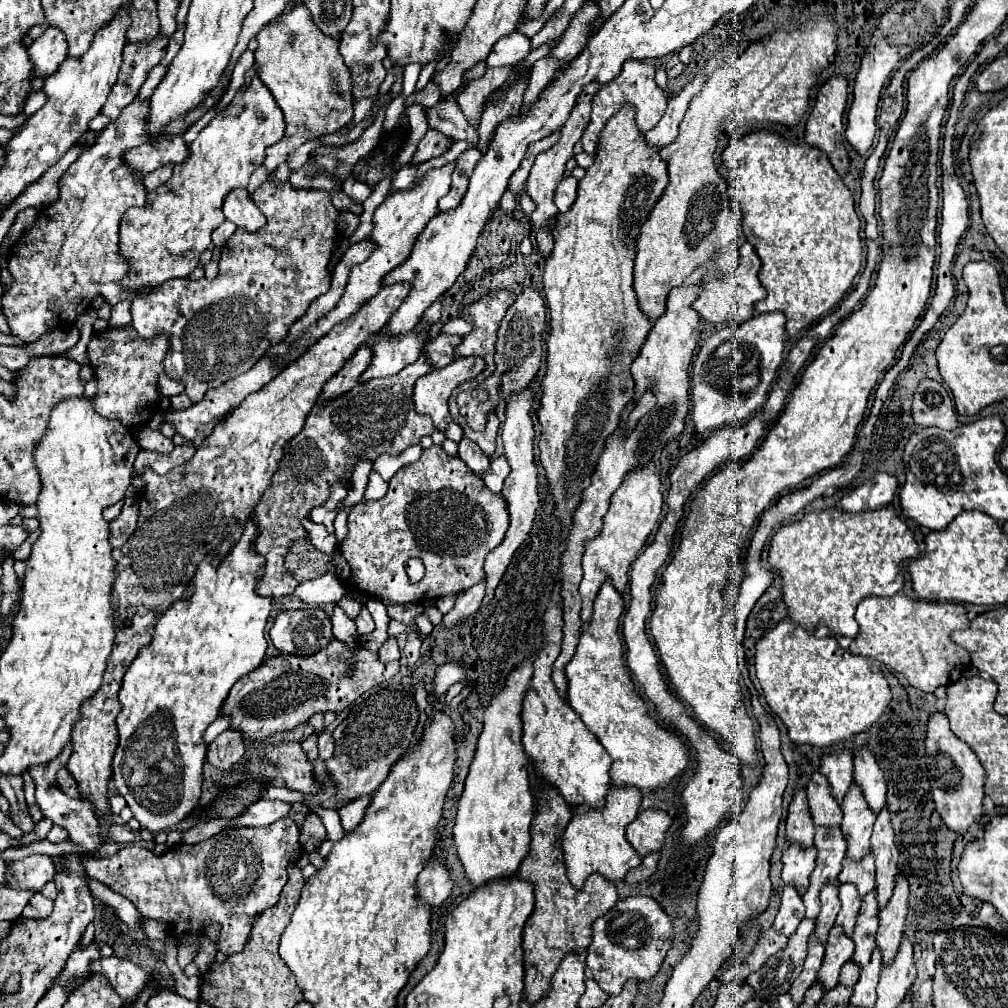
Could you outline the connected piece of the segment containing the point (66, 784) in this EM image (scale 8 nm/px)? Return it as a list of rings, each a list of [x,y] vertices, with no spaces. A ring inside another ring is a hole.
[[[60,768],[60,772],[56,774],[56,784],[58,784],[64,792],[68,792],[68,796],[72,796],[72,798],[80,798],[78,784],[74,782],[74,776],[68,774],[66,768]]]

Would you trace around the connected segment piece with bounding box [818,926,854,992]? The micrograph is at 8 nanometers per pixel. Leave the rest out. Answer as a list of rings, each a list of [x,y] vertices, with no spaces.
[[[834,926],[826,942],[826,956],[822,968],[818,972],[818,982],[824,992],[834,988],[834,984],[838,982],[840,968],[852,958],[852,954],[854,954],[854,942],[848,936],[844,936],[842,928]]]

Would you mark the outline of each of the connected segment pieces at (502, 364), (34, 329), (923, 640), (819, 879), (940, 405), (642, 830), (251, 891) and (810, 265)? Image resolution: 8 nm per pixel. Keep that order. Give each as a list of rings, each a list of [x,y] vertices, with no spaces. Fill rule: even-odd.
[[[524,288],[518,296],[512,308],[508,308],[504,320],[498,328],[498,342],[496,342],[496,370],[490,378],[480,384],[480,388],[470,392],[458,394],[458,408],[460,414],[466,418],[468,426],[472,430],[484,430],[486,426],[486,414],[496,408],[502,400],[506,400],[510,394],[520,392],[530,384],[530,380],[540,370],[540,358],[542,358],[542,334],[546,330],[546,306],[536,288]]]
[[[134,100],[124,108],[124,112],[102,130],[92,148],[82,152],[60,178],[60,196],[42,212],[42,218],[34,222],[32,236],[22,236],[12,246],[8,270],[14,282],[2,296],[2,310],[12,334],[24,342],[34,342],[48,330],[70,326],[78,314],[88,310],[88,304],[96,296],[102,296],[114,306],[122,300],[132,302],[138,294],[152,292],[152,288],[128,290],[122,286],[130,264],[120,256],[118,230],[122,214],[128,208],[146,204],[142,178],[132,174],[122,160],[124,150],[148,140],[144,128],[146,116],[148,102]]]
[[[894,594],[890,598],[864,598],[856,608],[856,622],[860,624],[858,636],[850,644],[852,654],[866,656],[884,664],[886,668],[906,676],[910,686],[934,692],[938,686],[948,686],[956,682],[966,666],[970,664],[970,654],[950,640],[950,632],[968,628],[966,608],[952,602],[924,602],[912,600],[904,594]],[[942,650],[952,650],[952,662]]]
[[[816,828],[814,846],[818,848],[816,868],[810,876],[810,888],[802,896],[808,920],[816,920],[820,912],[820,900],[818,900],[820,888],[824,888],[824,884],[828,882],[836,882],[836,876],[840,874],[842,868],[842,860],[846,856],[846,842],[840,830],[826,832],[824,828]]]
[[[934,380],[918,384],[912,398],[912,418],[918,426],[938,426],[942,430],[960,426],[948,390]]]
[[[642,810],[638,818],[626,828],[626,840],[640,856],[646,856],[662,848],[670,824],[672,818],[664,810]]]
[[[280,818],[270,826],[260,826],[260,828],[226,828],[216,836],[208,838],[206,842],[172,846],[162,856],[156,856],[152,850],[144,846],[124,846],[118,854],[104,860],[102,858],[96,860],[94,880],[108,884],[112,890],[126,896],[144,918],[164,922],[180,944],[188,944],[188,940],[196,942],[198,952],[194,956],[194,964],[198,966],[200,976],[204,976],[204,972],[208,972],[218,952],[222,952],[224,956],[242,952],[248,932],[252,930],[254,916],[258,916],[258,912],[264,912],[266,908],[278,902],[278,896],[288,880],[286,868],[294,864],[302,854],[298,836],[300,832],[294,820]],[[212,924],[220,926],[218,940],[210,940],[208,936],[208,928]]]
[[[832,76],[818,92],[814,110],[806,120],[806,143],[782,140],[770,130],[760,130],[752,134],[738,134],[741,128],[733,128],[722,160],[732,172],[742,196],[742,230],[748,242],[756,248],[762,260],[760,284],[766,288],[766,298],[754,304],[758,314],[764,312],[784,312],[786,314],[786,334],[792,338],[802,330],[814,326],[824,314],[834,310],[846,292],[852,288],[854,278],[862,266],[862,238],[860,238],[860,218],[856,216],[852,192],[844,186],[840,176],[850,170],[850,156],[844,146],[844,110],[848,100],[848,84],[842,76]]]

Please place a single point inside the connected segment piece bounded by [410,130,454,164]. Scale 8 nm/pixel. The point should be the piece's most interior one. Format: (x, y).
(434, 144)

